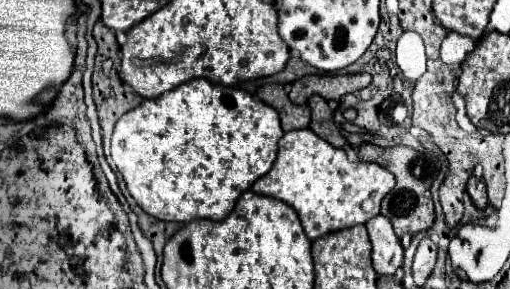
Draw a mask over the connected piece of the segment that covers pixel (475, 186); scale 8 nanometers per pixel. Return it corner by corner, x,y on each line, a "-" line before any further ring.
470,175
468,185
466,185
466,191
468,191
468,195
472,197
472,201
474,201
474,205
476,205
478,209
486,209
486,207
488,207
486,187
484,187
484,181
482,181
482,179

